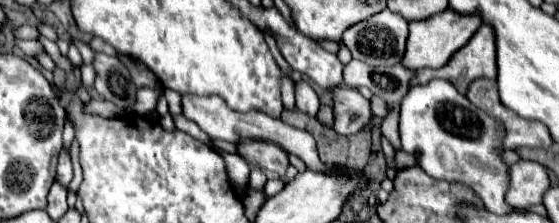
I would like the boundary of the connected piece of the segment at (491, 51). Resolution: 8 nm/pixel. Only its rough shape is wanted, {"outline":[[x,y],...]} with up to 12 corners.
{"outline":[[483,23],[443,67],[419,69],[413,85],[449,81],[465,93],[497,77],[495,31]]}

